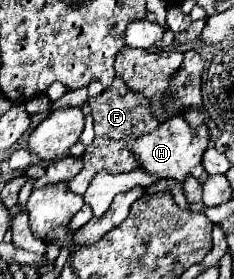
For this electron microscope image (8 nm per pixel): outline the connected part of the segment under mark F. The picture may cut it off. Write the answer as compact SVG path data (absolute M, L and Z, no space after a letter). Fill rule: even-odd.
M120 77L114 79L113 83L104 88L98 80L92 80L88 86L88 100L91 107L91 115L95 119L95 139L91 145L87 145L87 151L83 155L85 167L79 175L75 175L67 185L71 191L83 195L85 189L89 187L91 179L105 169L107 173L125 173L135 167L135 157L131 155L133 143L145 135L151 133L159 125L159 121L151 115L147 99L143 95L135 95Z

